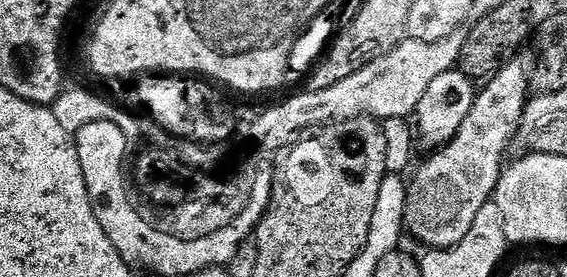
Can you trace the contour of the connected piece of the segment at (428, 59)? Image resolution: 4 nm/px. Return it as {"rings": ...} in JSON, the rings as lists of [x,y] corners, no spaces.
{"rings":[[[459,31],[443,38],[439,42],[419,42],[406,38],[397,48],[386,56],[379,57],[372,64],[367,64],[351,74],[349,78],[335,83],[325,90],[303,90],[298,96],[290,98],[286,104],[269,106],[264,109],[268,116],[281,118],[283,122],[277,134],[291,134],[293,118],[295,128],[303,132],[305,129],[324,127],[333,123],[348,123],[366,116],[378,122],[397,120],[400,116],[412,117],[419,106],[419,98],[427,91],[427,86],[439,78],[439,74],[447,74],[458,67],[465,32]]]}

